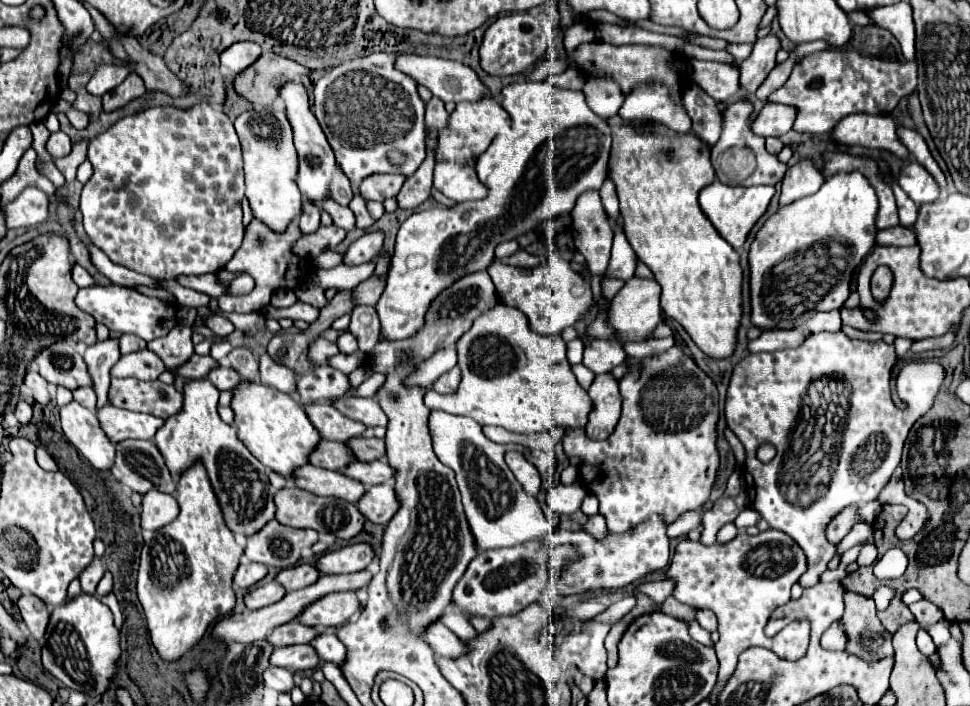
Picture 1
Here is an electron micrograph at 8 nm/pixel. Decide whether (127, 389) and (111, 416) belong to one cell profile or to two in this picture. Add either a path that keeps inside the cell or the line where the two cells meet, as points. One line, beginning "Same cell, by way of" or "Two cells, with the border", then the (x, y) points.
Two cells, with the border (109, 403), (115, 407), (146, 413), (165, 420)

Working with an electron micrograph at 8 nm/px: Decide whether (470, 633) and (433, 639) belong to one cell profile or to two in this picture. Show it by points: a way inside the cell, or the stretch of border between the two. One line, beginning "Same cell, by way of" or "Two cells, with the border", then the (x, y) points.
Two cells, with the border (441, 620), (441, 623), (451, 629), (457, 637), (469, 643)

